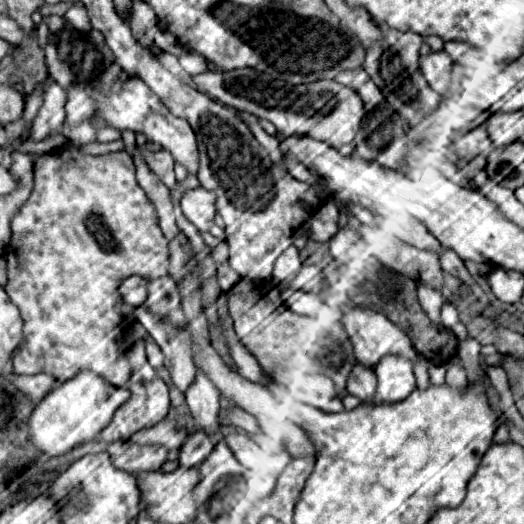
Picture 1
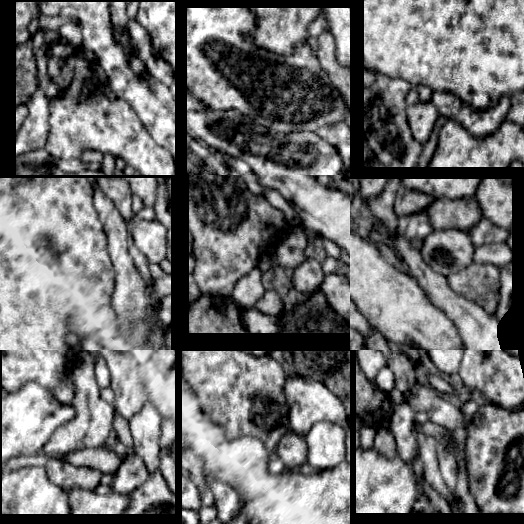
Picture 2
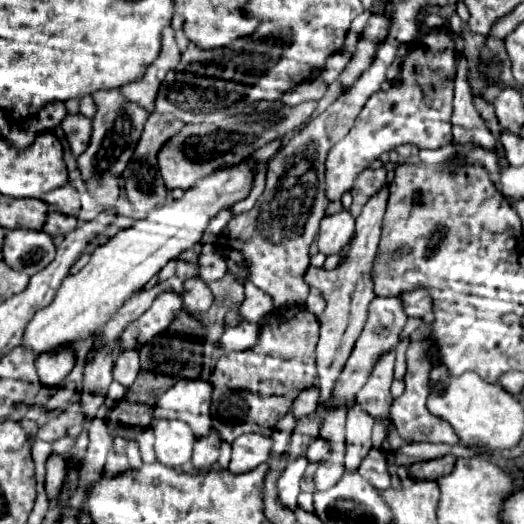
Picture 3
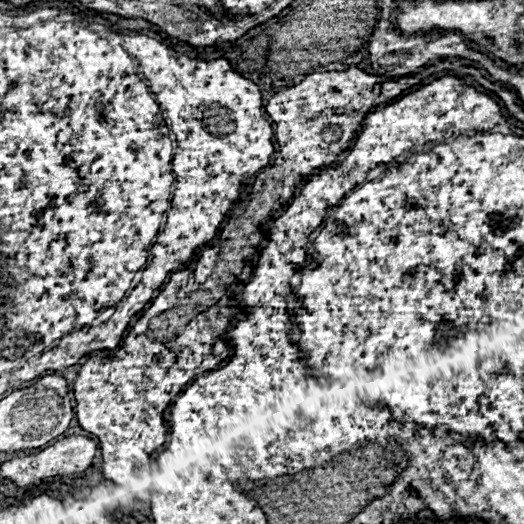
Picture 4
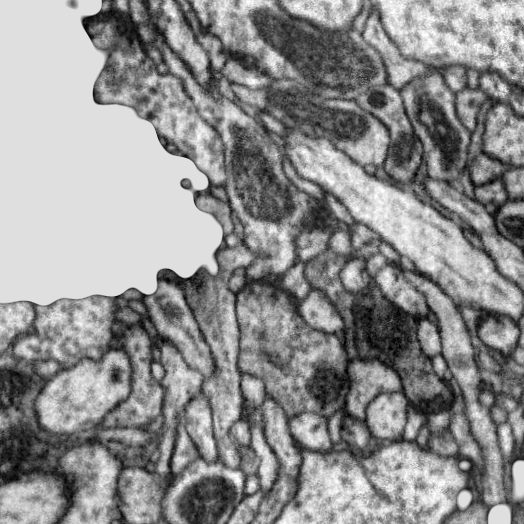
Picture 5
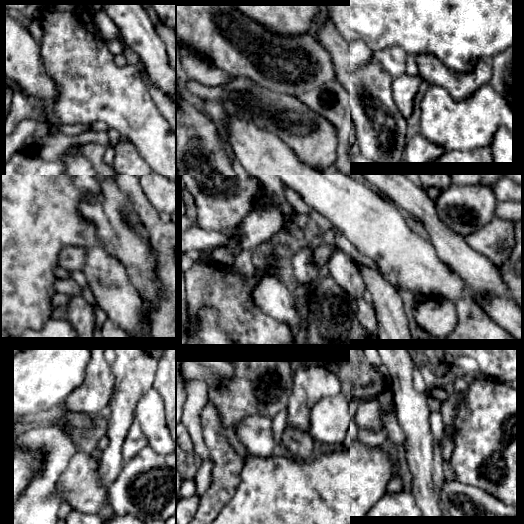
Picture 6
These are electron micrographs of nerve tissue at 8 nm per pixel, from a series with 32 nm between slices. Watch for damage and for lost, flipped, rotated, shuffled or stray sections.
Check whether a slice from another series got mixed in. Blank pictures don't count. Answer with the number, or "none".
4

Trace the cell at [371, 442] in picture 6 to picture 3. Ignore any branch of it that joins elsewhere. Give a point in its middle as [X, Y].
[115, 463]

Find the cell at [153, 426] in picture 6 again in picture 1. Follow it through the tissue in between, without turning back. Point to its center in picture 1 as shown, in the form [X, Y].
[204, 400]

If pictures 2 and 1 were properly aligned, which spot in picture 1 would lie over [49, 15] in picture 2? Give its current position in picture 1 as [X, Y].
[52, 2]

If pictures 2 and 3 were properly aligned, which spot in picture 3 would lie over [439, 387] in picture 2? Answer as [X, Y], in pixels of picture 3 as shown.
[60, 401]

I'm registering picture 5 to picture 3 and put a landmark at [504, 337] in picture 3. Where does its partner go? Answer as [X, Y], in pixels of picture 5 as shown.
[49, 324]

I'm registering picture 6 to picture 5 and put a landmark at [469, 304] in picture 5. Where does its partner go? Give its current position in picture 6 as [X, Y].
[409, 289]

